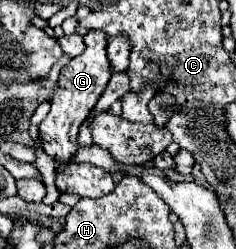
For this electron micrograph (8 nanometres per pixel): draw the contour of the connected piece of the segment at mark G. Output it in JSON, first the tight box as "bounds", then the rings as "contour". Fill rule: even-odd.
{"bounds":[38,30,112,162],"contour":[[[92,30],[84,36],[84,44],[86,44],[86,50],[72,58],[60,72],[60,78],[58,78],[58,90],[54,92],[50,104],[50,112],[48,116],[42,120],[42,124],[38,126],[40,128],[40,142],[42,142],[42,148],[46,150],[46,154],[50,154],[52,158],[58,158],[62,162],[70,162],[72,154],[78,150],[78,144],[76,144],[76,136],[78,136],[78,130],[82,126],[82,122],[90,116],[90,110],[94,108],[94,104],[98,102],[100,94],[104,92],[110,76],[112,76],[112,68],[110,68],[110,62],[106,58],[106,34],[100,30]]]}

